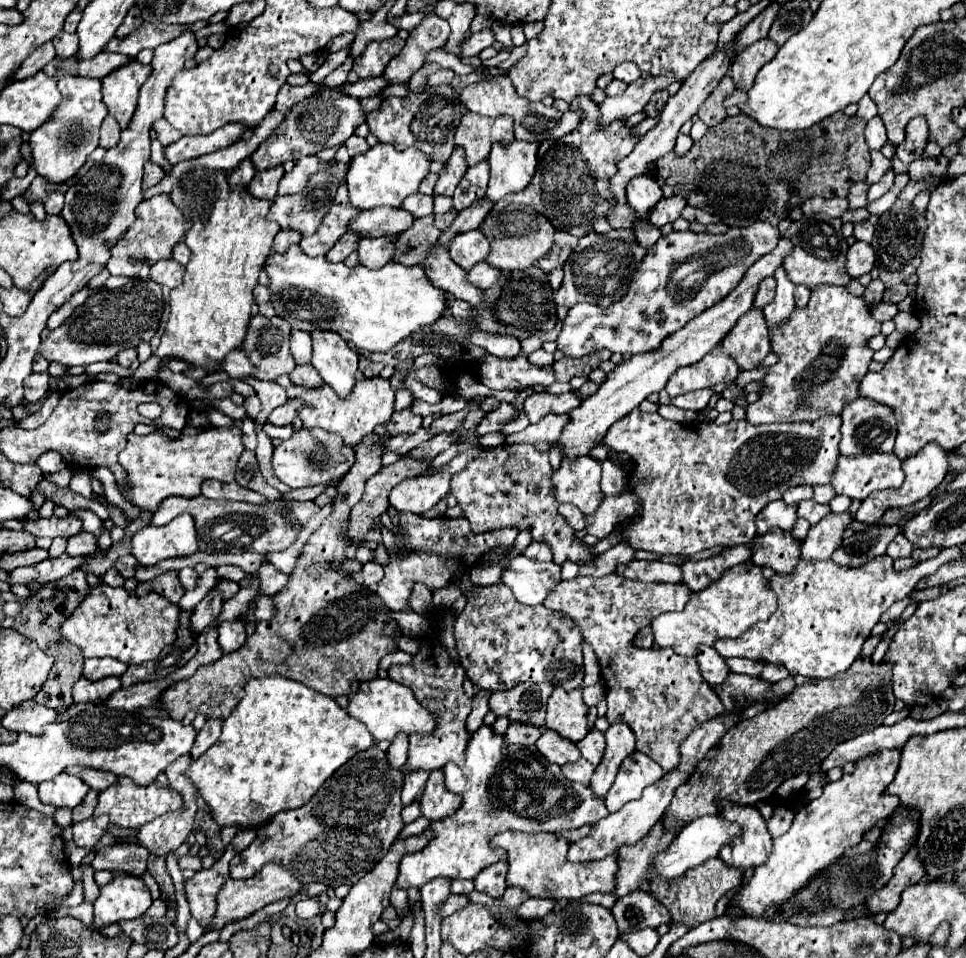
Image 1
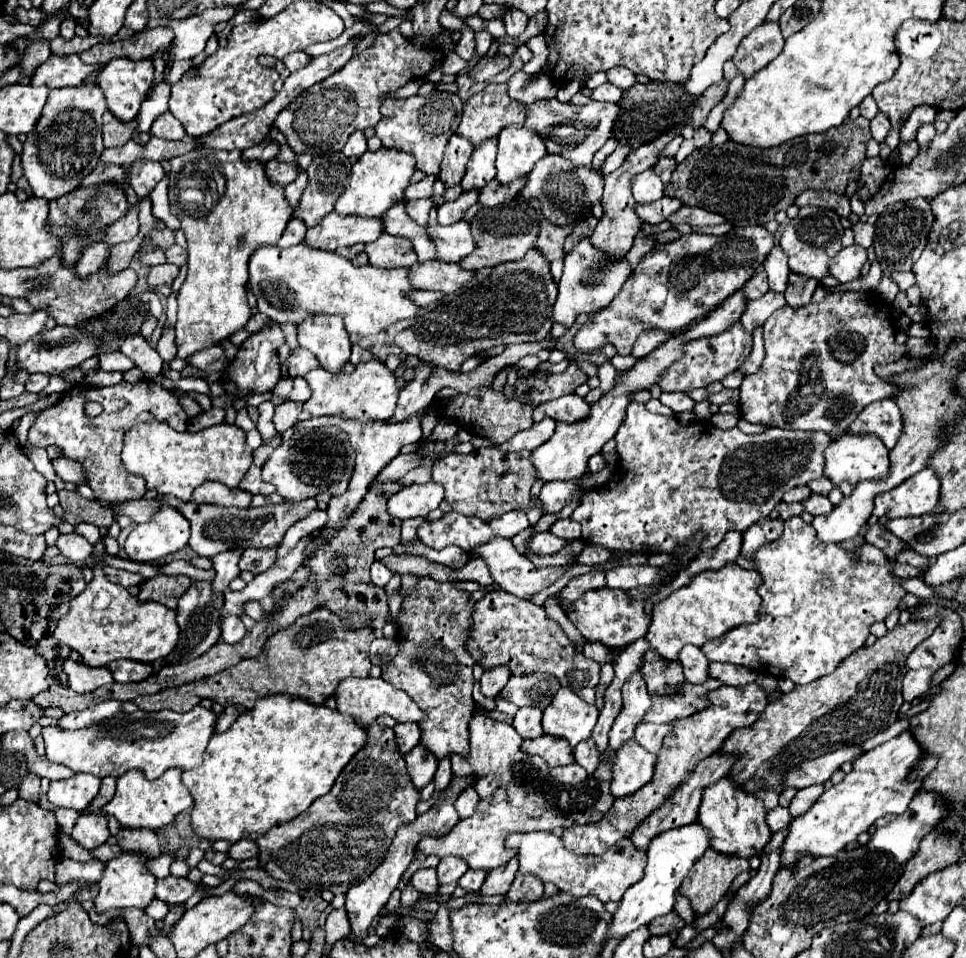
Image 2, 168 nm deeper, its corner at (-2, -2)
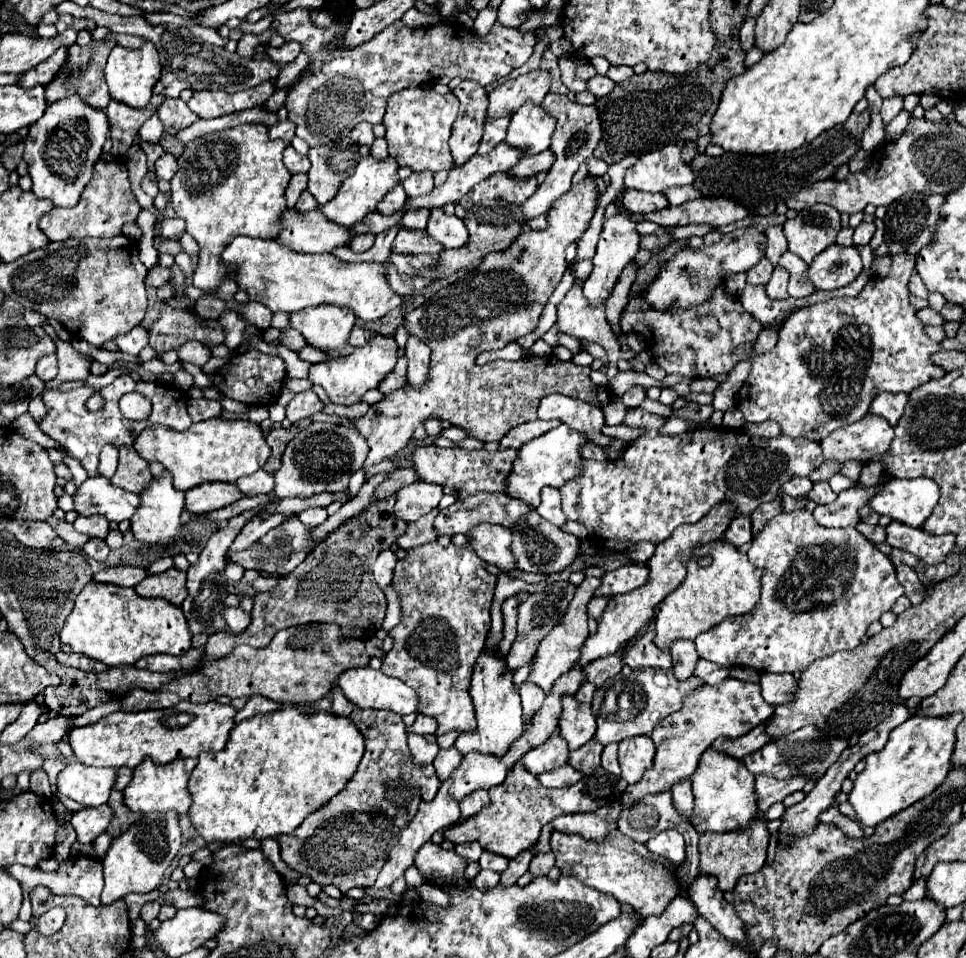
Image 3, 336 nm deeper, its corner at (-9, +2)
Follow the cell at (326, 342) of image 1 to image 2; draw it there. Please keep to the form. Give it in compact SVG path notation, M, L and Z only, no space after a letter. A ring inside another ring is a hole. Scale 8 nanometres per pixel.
M315 315L299 325L299 345L309 349L321 367L339 375L351 357L351 341L341 319L331 315Z

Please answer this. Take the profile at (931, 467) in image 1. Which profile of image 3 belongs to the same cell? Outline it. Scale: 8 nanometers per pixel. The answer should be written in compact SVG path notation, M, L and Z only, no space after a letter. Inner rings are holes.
M888 479L884 487L868 501L868 505L894 521L908 527L920 527L938 503L940 489L932 479Z

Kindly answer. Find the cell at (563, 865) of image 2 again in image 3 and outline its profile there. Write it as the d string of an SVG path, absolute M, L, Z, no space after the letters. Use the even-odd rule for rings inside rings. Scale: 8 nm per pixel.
M554 831L550 845L556 855L556 867L562 875L572 875L588 887L614 895L620 903L628 903L642 917L662 915L668 903L680 893L680 883L672 863L660 855L652 855L646 845L632 843L632 839L620 835L620 831L612 831L602 841L588 841L582 835L564 835Z

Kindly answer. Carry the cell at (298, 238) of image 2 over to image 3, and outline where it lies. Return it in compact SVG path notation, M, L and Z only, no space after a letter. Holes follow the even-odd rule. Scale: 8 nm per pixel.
M304 191L302 195L300 195L300 199L298 199L298 203L296 203L296 211L300 211L300 213L304 213L304 211L312 211L312 209L316 209L318 207L318 203L316 203L316 199L308 193L308 191Z

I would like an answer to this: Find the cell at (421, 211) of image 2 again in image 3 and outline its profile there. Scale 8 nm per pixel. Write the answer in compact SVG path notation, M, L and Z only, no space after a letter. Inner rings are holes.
M420 209L420 211L408 211L404 215L404 219L400 221L402 227L406 229L424 229L428 223L428 209Z

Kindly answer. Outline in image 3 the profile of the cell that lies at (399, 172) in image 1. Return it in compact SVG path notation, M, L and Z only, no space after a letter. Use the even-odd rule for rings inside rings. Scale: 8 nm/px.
M370 155L368 157L362 157L360 163L356 165L354 173L344 179L344 183L340 183L340 189L336 193L336 197L332 201L328 201L326 205L318 207L320 213L324 213L324 217L332 223L338 223L338 225L344 225L344 227L352 227L354 223L358 223L360 219L364 219L364 215L368 215L370 211L376 211L376 205L380 203L380 199L396 185L400 183L398 181L398 163L388 157L384 161L378 161L378 159L372 159Z

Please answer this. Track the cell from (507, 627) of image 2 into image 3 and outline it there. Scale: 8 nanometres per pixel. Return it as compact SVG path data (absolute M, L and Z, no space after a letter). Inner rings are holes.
M610 655L610 657L602 657L602 659L594 661L594 663L590 663L586 667L586 675L588 675L590 683L594 683L596 687L602 687L604 681L618 675L622 671L622 667L624 667L622 659L618 655Z

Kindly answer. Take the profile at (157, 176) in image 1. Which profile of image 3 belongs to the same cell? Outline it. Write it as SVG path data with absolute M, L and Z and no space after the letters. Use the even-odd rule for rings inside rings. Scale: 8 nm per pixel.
M164 153L158 161L156 161L156 175L164 181L170 181L174 177L174 173L178 171L176 165L176 157L172 157L170 153Z

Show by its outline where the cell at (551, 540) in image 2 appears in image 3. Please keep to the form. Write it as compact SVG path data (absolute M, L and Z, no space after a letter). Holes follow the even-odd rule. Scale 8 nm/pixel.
M530 511L528 515L522 515L512 527L512 545L510 551L516 559L516 569L526 573L542 573L542 575L554 575L562 573L572 565L572 561L578 557L578 539L574 535L568 535L560 527L548 523L542 519L536 511Z

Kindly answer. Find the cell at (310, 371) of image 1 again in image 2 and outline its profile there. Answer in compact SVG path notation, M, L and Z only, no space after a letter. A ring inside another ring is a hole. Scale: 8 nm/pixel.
M301 347L291 351L291 357L289 357L289 375L291 377L303 377L305 373L309 373L315 367L319 367L319 363L313 355L309 355L309 351Z

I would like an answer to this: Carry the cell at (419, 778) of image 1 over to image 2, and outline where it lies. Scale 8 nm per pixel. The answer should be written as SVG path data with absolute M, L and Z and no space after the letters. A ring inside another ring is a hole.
M417 745L405 757L405 763L407 763L407 771L417 791L421 791L427 783L433 781L433 775L437 771L437 759L433 759L433 755L429 755L421 745Z

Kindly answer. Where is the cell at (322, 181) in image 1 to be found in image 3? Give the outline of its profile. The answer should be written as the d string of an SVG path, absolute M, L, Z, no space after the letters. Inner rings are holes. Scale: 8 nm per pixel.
M350 137L338 139L322 147L310 147L308 159L312 163L308 175L308 191L316 197L318 205L328 203L340 183L354 171L360 153L358 145Z

